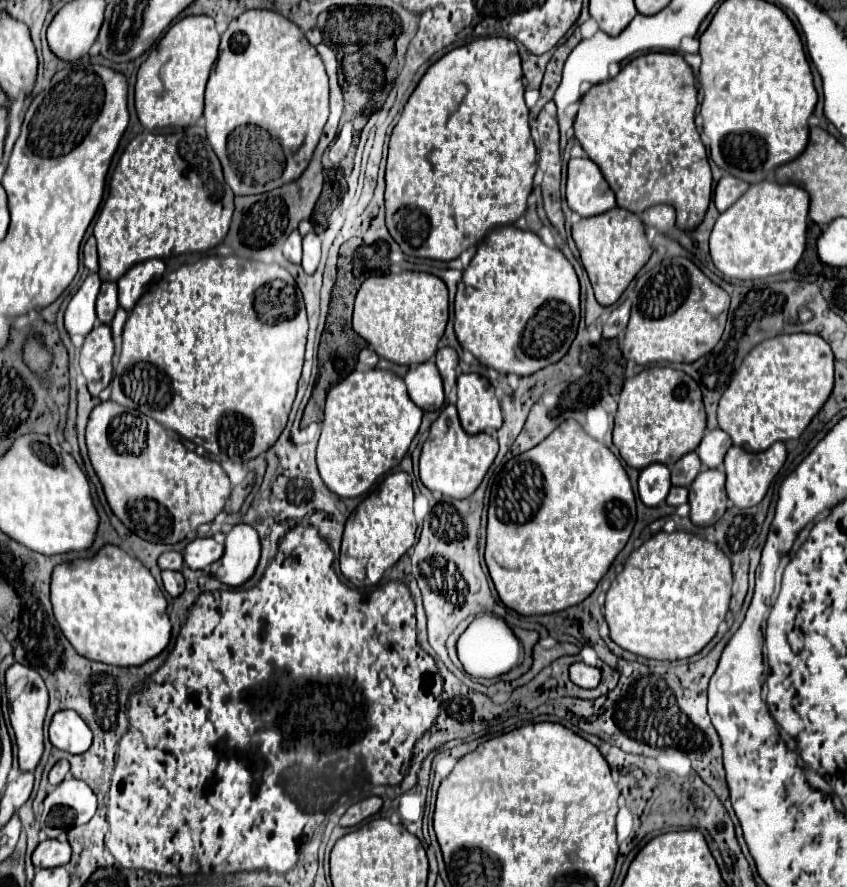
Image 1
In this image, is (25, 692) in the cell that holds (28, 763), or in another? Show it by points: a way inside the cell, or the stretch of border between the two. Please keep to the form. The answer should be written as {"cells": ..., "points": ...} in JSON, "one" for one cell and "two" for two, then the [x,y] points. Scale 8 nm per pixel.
{"cells":"one","points":[[26,744]]}

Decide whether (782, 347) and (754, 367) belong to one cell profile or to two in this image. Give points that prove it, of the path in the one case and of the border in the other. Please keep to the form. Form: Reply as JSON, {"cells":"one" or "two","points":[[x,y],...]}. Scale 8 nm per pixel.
{"cells":"one","points":[[768,356]]}

